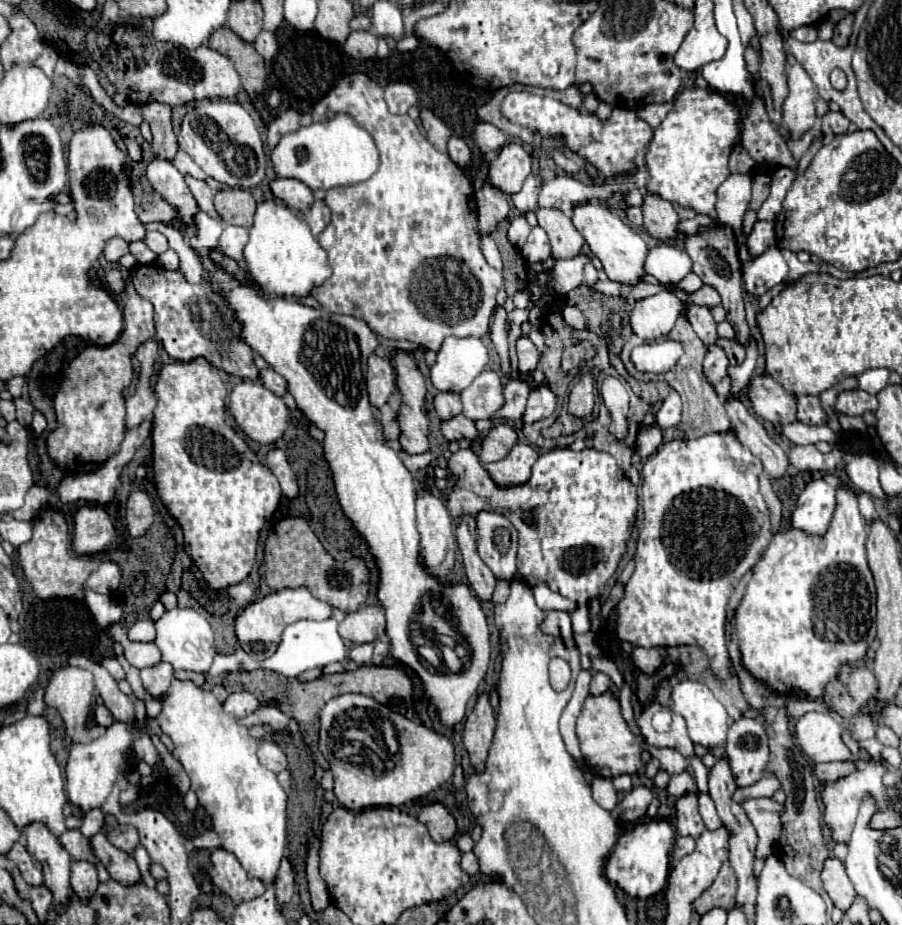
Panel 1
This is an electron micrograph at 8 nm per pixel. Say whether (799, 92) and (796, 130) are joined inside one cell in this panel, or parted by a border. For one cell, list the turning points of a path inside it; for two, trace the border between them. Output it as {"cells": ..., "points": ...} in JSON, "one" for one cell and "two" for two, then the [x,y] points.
{"cells":"one","points":[[799,111]]}

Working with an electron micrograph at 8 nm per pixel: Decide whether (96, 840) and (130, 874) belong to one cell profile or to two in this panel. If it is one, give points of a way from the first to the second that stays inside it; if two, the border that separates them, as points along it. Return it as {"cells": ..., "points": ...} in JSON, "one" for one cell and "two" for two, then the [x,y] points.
{"cells":"one","points":[[117,858]]}

